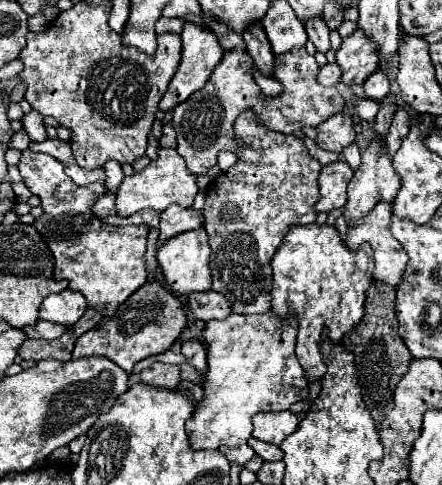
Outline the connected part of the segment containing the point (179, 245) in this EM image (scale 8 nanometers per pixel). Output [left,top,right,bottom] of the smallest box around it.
[157,227,211,295]

